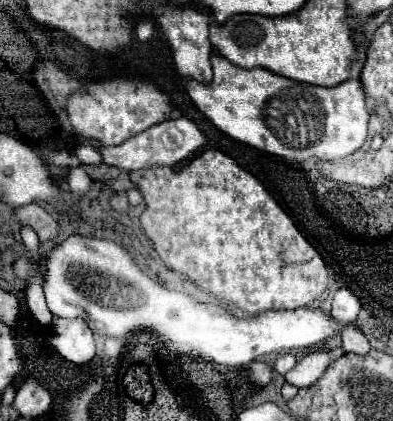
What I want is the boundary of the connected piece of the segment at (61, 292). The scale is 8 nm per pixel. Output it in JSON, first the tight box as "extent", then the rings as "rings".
{"extent":[42,235,346,367],"rings":[[[70,235],[48,253],[48,263],[42,271],[44,295],[52,315],[86,319],[94,331],[99,351],[106,351],[107,336],[95,333],[134,333],[138,329],[152,329],[168,349],[198,349],[218,365],[240,367],[264,353],[322,345],[326,339],[340,335],[346,327],[336,323],[328,313],[308,307],[264,311],[252,319],[236,319],[216,303],[198,303],[184,293],[160,287],[132,263],[130,253],[122,245],[101,240]]]}

